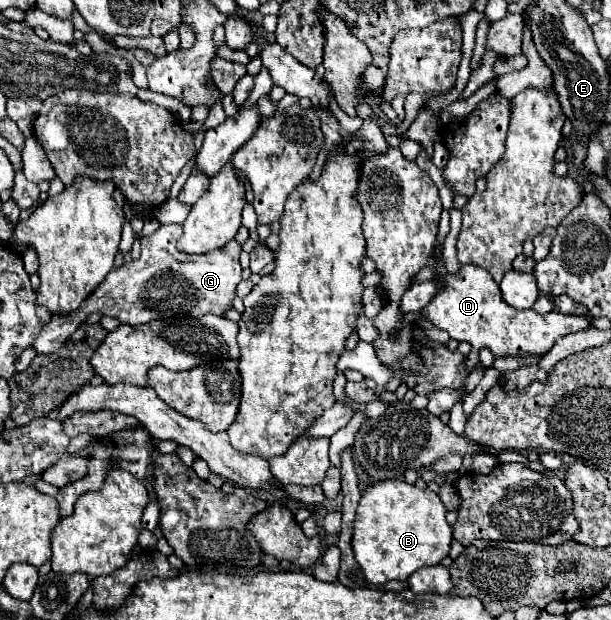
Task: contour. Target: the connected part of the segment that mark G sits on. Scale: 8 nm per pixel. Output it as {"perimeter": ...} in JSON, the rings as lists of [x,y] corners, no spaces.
{"perimeter":[[[162,225],[152,235],[146,235],[142,241],[142,253],[138,259],[130,259],[120,267],[114,267],[108,277],[94,289],[94,293],[80,305],[78,311],[70,315],[52,315],[50,323],[38,339],[34,341],[36,353],[56,353],[62,343],[86,321],[90,313],[102,313],[118,319],[120,323],[128,325],[142,325],[156,319],[170,319],[176,315],[190,315],[190,317],[202,317],[206,313],[214,313],[218,317],[224,317],[228,309],[232,309],[232,299],[236,297],[236,285],[242,281],[242,267],[240,267],[240,251],[242,245],[238,241],[230,241],[222,247],[222,251],[206,253],[206,255],[186,255],[184,251],[178,251],[176,241],[182,235],[182,225]]]}

